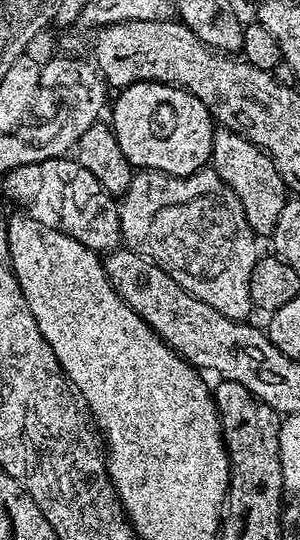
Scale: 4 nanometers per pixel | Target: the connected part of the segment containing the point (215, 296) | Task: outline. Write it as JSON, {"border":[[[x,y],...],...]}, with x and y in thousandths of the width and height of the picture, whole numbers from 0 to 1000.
{"border":[[[463,315],[437,328],[437,343],[430,352],[403,367],[403,383],[397,385],[400,426],[413,439],[437,437],[433,450],[447,454],[460,465],[480,474],[517,483],[523,493],[537,493],[550,500],[550,507],[563,507],[563,515],[577,515],[577,522],[590,522],[590,530],[603,530],[630,544],[643,544],[657,552],[670,552],[670,559],[683,559],[697,567],[710,567],[710,574],[723,574],[737,581],[750,581],[750,589],[767,593],[820,594],[833,578],[843,578],[837,561],[837,546],[830,544],[830,515],[843,507],[843,493],[850,483],[863,480],[867,461],[850,461],[857,439],[847,430],[827,422],[803,381],[783,365],[767,359],[743,359],[743,365],[713,363],[703,356],[583,356],[573,328],[557,326],[543,319],[510,319],[500,315]]]}

